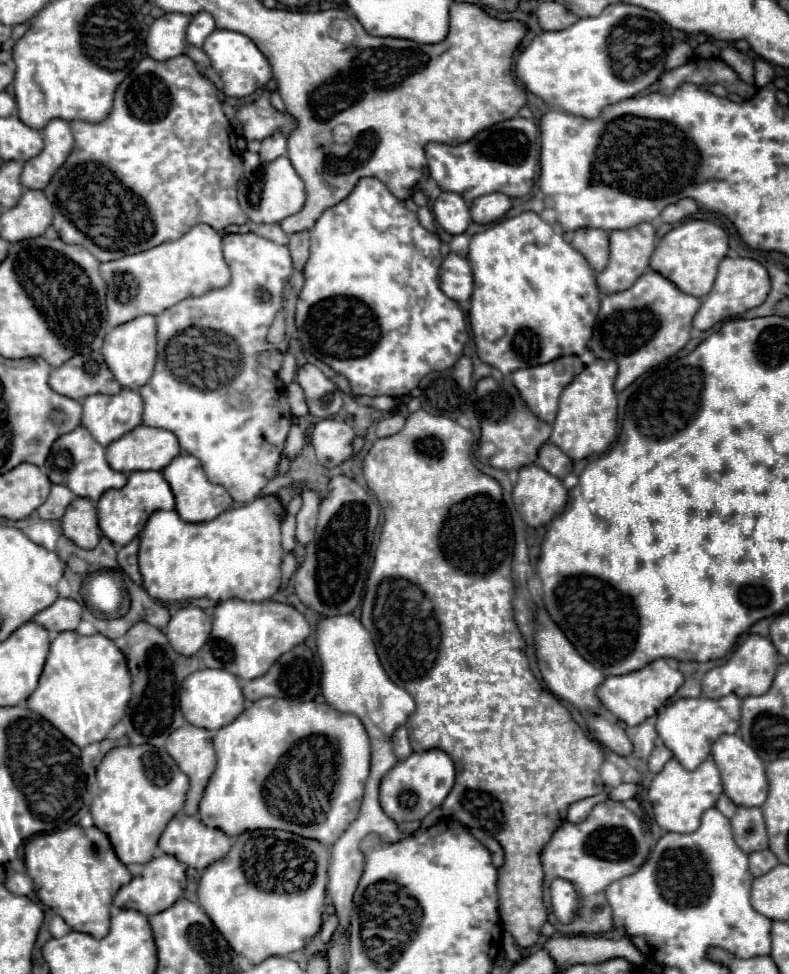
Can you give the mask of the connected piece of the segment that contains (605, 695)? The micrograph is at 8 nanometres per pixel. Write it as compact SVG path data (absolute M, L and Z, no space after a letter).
M656 659L640 671L620 677L606 677L604 683L598 687L598 699L626 725L640 725L644 719L656 715L656 711L666 703L668 697L672 697L678 691L682 683L684 675L678 669L670 667L666 659Z

